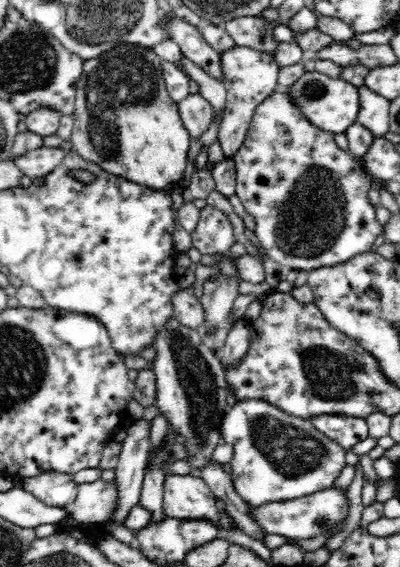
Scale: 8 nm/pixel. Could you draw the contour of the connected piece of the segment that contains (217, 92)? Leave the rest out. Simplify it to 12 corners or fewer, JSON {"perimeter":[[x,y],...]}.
{"perimeter":[[184,57],[181,68],[219,120],[226,108],[225,84]]}

